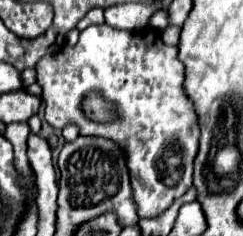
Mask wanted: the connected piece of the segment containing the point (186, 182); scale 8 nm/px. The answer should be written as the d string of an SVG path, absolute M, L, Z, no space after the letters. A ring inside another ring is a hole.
M108 25L88 27L80 33L80 41L74 47L64 47L56 55L46 55L36 65L36 81L42 87L42 99L44 99L44 107L46 107L46 121L50 125L62 129L66 123L72 121L80 127L80 135L100 135L100 137L106 137L106 139L116 139L116 143L124 143L124 151L128 151L128 169L132 171L132 189L136 193L136 205L138 205L138 215L140 217L158 217L158 215L162 215L176 199L180 199L192 187L192 161L194 161L194 155L196 155L196 115L192 115L192 103L188 103L188 97L182 91L182 79L184 79L184 65L178 61L176 47L166 45L160 39L160 33L156 33L148 27L140 29L140 31L118 31L118 29L112 29ZM92 91L98 91L104 97L106 103L114 103L116 109L118 109L118 117L112 117L112 121L106 121L106 123L98 123L98 121L88 119L86 113L84 113L84 99Z

